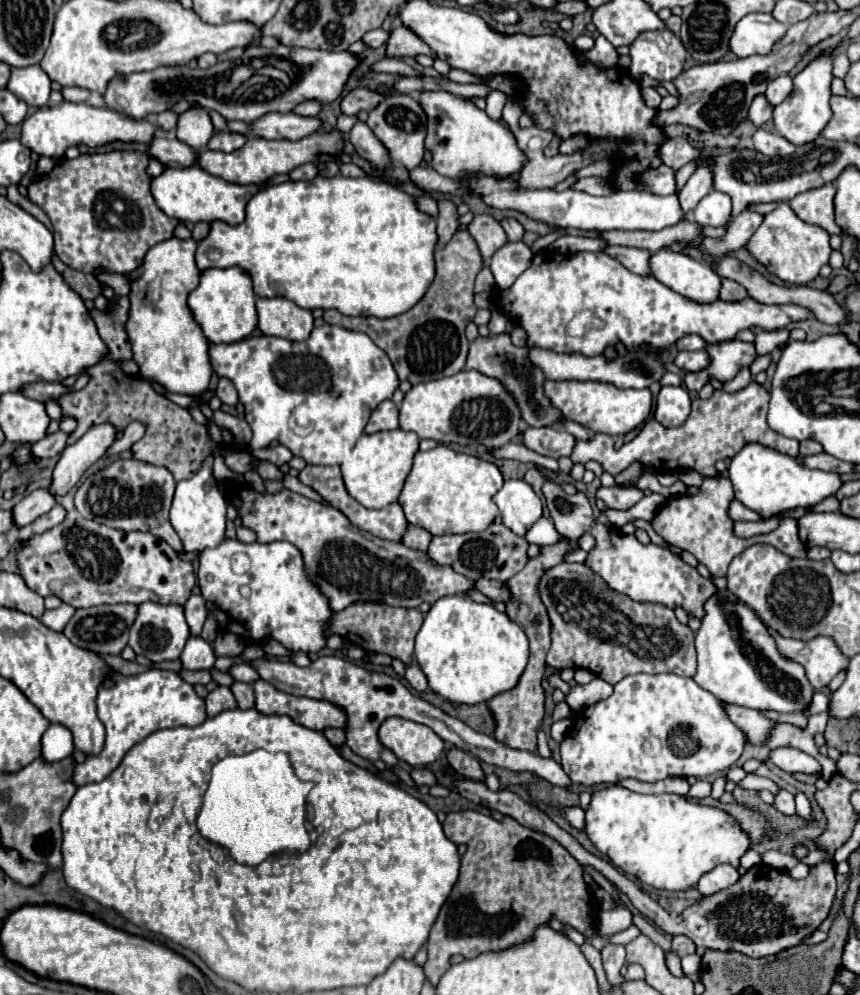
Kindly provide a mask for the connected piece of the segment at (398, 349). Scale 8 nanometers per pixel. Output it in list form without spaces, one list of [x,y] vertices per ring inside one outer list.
[[[458,231],[448,245],[436,251],[436,279],[410,311],[390,317],[346,317],[334,309],[324,311],[324,321],[352,331],[364,331],[380,349],[388,353],[398,377],[408,379],[412,385],[432,379],[444,379],[464,369],[468,355],[468,339],[464,329],[476,315],[474,305],[474,279],[484,267],[476,241],[468,231]]]

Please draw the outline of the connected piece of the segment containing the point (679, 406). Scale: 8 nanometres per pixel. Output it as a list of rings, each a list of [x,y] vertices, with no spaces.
[[[662,387],[656,399],[654,419],[664,427],[680,427],[690,415],[690,395],[684,387]]]

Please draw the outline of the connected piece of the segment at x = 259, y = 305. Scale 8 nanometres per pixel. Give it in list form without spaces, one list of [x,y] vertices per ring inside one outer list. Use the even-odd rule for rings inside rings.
[[[284,297],[256,299],[256,309],[258,327],[264,335],[274,335],[290,341],[304,341],[314,329],[312,313]]]

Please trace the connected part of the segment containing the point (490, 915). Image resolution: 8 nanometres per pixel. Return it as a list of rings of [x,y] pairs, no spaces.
[[[478,811],[448,813],[442,827],[444,827],[444,835],[452,843],[456,845],[464,843],[468,851],[460,857],[460,877],[450,897],[442,905],[436,923],[432,925],[432,931],[426,943],[428,947],[428,963],[424,965],[426,973],[436,973],[436,953],[438,953],[438,959],[448,959],[452,955],[474,959],[488,951],[498,953],[508,947],[530,941],[534,931],[540,925],[548,925],[552,919],[558,919],[562,925],[580,931],[586,941],[598,935],[598,927],[596,927],[598,903],[592,891],[588,889],[588,885],[584,883],[584,867],[576,863],[576,859],[558,841],[554,841],[552,837],[544,833],[538,833],[534,829],[520,825],[512,817],[494,821],[492,817],[482,815]]]

